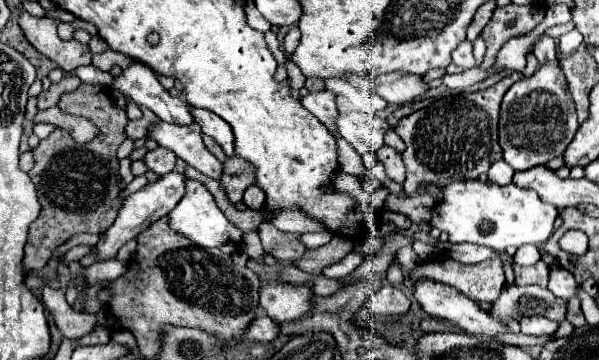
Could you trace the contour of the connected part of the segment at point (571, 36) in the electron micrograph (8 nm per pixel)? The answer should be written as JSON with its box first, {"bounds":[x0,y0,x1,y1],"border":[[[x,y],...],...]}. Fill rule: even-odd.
{"bounds":[559,29,583,53],"border":[[[573,29],[571,33],[559,37],[559,49],[563,53],[573,53],[579,45],[583,45],[583,37],[581,37],[581,33],[577,29]]]}

